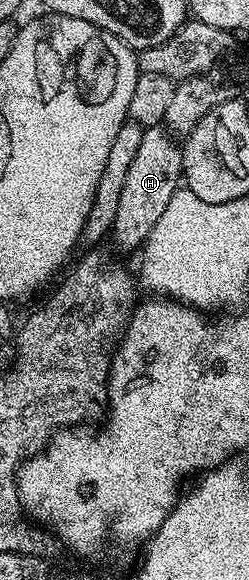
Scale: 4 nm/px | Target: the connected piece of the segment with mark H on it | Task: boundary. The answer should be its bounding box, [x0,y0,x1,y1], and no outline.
[111,126,185,252]

